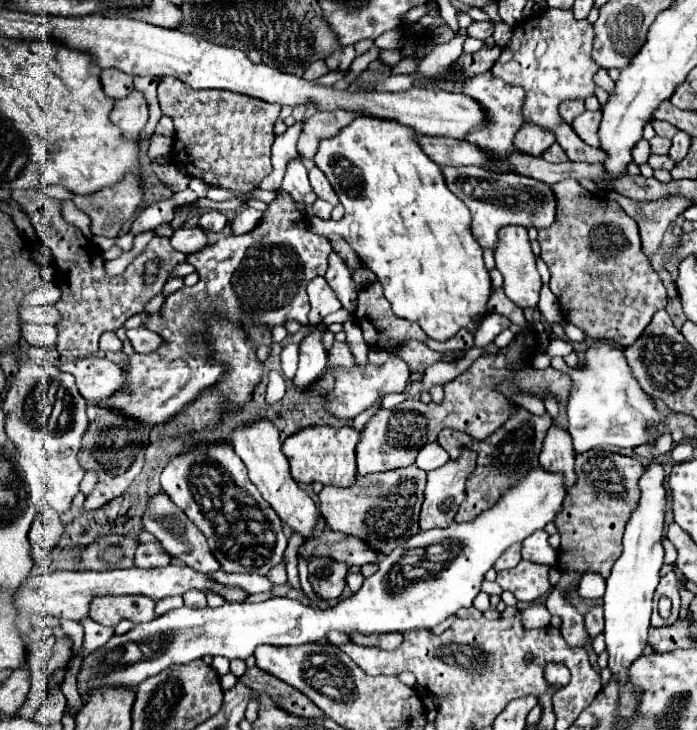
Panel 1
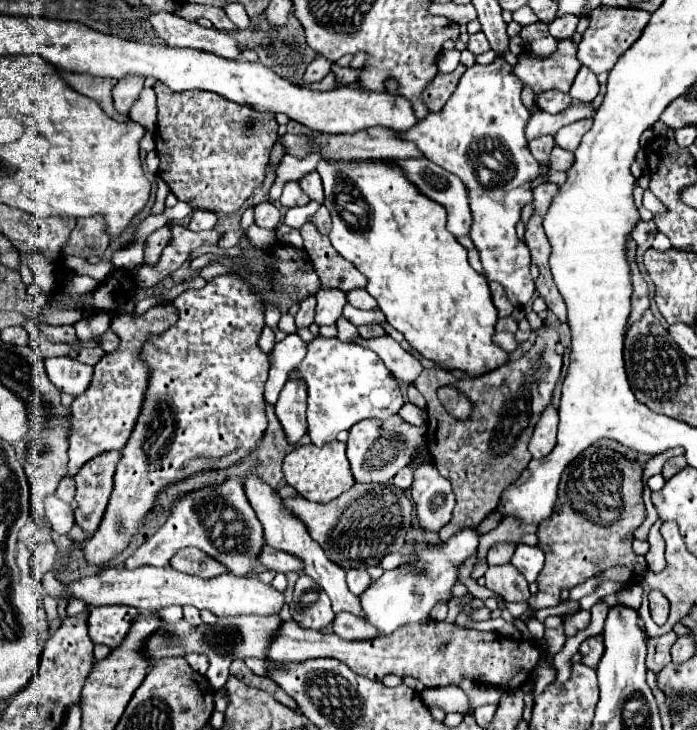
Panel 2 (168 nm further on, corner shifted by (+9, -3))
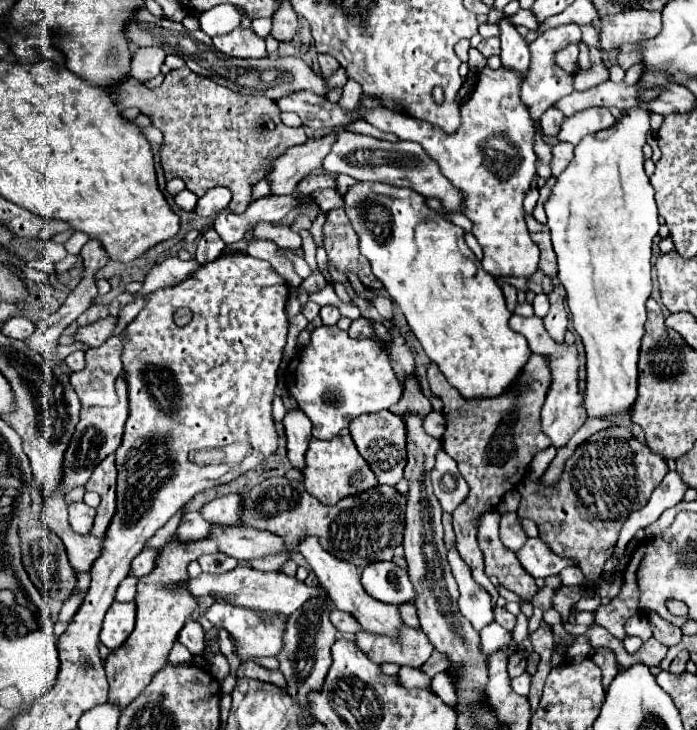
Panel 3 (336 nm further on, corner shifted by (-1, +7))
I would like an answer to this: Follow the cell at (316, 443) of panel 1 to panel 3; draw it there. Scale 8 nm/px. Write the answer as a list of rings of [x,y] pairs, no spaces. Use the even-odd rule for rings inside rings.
[[[338,435],[330,441],[312,439],[306,451],[306,465],[302,469],[302,475],[304,475],[306,491],[312,493],[324,505],[334,505],[340,499],[366,491],[378,483],[368,463],[358,455],[356,445],[350,435]]]

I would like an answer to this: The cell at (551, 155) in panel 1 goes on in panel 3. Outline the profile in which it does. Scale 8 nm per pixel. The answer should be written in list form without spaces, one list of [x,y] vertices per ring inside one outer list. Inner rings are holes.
[[[550,107],[550,109],[540,117],[542,133],[544,133],[544,135],[550,135],[550,137],[556,137],[556,135],[558,135],[558,129],[560,129],[560,125],[562,125],[562,121],[564,121],[564,115],[562,115],[558,109]]]

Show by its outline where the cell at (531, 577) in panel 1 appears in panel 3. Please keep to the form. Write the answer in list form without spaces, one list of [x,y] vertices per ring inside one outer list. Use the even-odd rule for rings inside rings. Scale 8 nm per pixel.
[[[488,511],[482,515],[478,525],[478,543],[484,553],[486,563],[486,575],[498,577],[500,585],[514,591],[522,599],[532,599],[538,591],[536,581],[522,569],[522,563],[518,561],[516,553],[506,549],[498,537],[498,523],[500,523],[498,511]]]

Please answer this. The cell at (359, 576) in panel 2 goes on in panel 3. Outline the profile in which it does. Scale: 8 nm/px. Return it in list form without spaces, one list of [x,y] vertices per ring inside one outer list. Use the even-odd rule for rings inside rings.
[[[394,563],[366,565],[362,571],[362,587],[368,595],[382,603],[402,605],[414,599],[414,589],[408,579],[408,571]]]

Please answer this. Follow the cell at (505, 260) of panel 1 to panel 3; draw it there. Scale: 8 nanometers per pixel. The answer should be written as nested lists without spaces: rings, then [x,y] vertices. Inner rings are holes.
[[[484,67],[478,75],[476,87],[470,97],[460,105],[462,125],[454,133],[438,129],[428,121],[418,121],[410,115],[400,115],[390,109],[362,111],[362,117],[384,133],[394,133],[402,141],[420,143],[432,159],[438,161],[442,173],[464,193],[464,213],[474,223],[472,233],[484,249],[482,267],[494,277],[524,277],[532,279],[538,271],[540,251],[534,245],[526,221],[522,201],[530,191],[536,177],[536,153],[534,153],[534,121],[530,109],[520,99],[522,73],[500,67]],[[494,135],[502,135],[502,143],[490,141]]]

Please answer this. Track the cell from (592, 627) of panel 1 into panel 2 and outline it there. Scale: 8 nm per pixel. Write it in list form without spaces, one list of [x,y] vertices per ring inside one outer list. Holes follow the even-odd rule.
[[[588,637],[582,645],[580,645],[580,655],[582,655],[582,663],[596,669],[602,655],[604,655],[604,643],[602,637]]]

